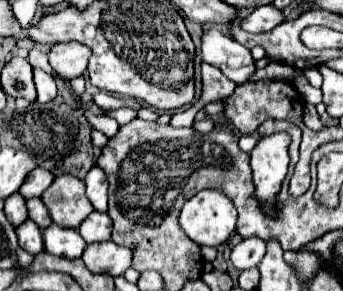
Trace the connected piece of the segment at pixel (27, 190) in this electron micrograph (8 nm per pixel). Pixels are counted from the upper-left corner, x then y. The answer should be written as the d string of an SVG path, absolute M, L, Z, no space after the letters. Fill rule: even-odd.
M36 167L34 171L30 171L30 177L26 177L20 193L24 199L32 199L32 197L40 197L54 181L54 175L48 169Z

